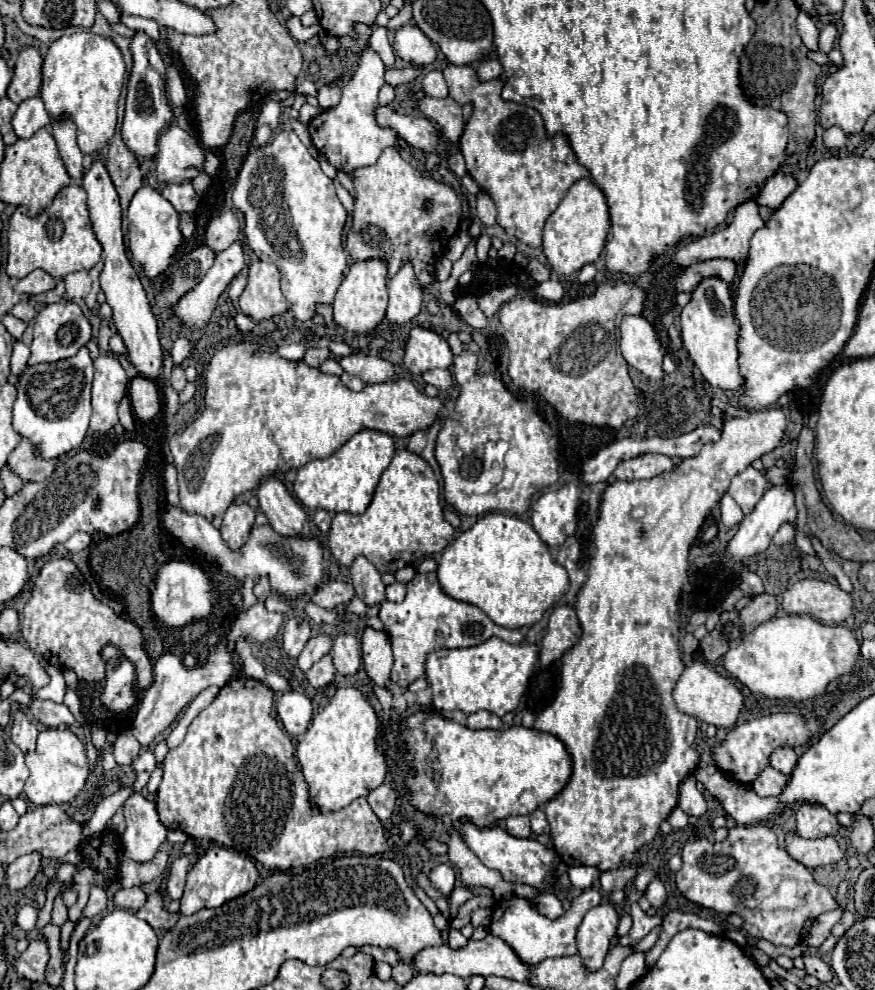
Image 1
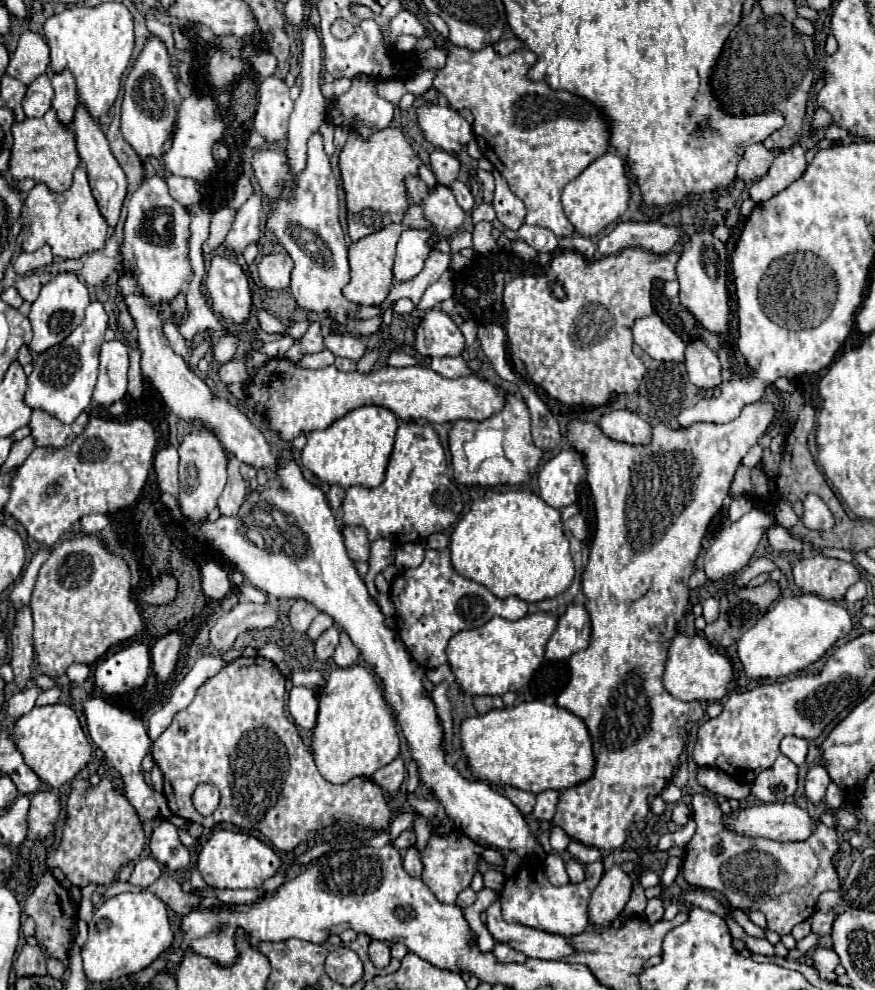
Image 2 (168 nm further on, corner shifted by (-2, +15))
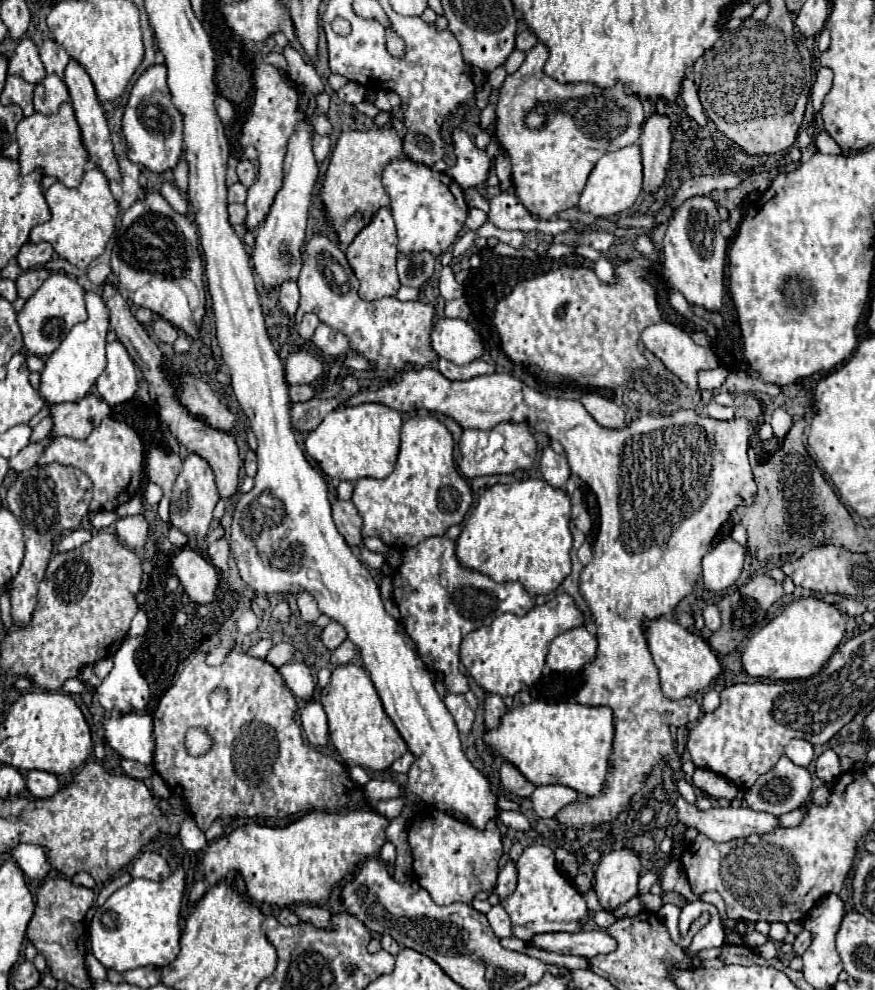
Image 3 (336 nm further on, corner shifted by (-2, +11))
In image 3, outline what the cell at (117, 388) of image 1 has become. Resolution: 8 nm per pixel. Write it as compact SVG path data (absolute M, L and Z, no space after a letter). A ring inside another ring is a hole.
M120 341L106 345L106 361L108 365L96 381L100 397L112 407L134 399L138 393L138 375L134 361Z

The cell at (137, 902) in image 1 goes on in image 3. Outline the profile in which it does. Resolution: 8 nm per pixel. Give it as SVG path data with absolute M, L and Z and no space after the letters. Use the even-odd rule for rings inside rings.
M144 851L132 867L132 877L146 877L150 881L162 881L166 877L170 877L172 869L168 865L168 861L154 851Z

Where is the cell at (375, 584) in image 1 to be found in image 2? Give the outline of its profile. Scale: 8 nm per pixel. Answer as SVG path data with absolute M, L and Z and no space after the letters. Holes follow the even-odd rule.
M344 527L344 545L348 551L348 557L352 561L370 561L370 541L368 541L368 533L362 527Z

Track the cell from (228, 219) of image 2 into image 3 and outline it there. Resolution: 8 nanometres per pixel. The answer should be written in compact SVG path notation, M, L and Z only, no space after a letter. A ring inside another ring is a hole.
M230 203L228 213L230 213L230 223L232 223L232 225L244 223L244 219L246 219L246 207L240 205L240 203Z

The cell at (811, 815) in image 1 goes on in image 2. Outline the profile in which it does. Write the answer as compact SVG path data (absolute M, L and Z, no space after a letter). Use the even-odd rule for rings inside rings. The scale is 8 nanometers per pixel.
M814 765L810 767L808 775L806 775L806 799L812 803L812 805L820 805L824 803L824 793L826 793L826 787L830 783L830 777L826 773L826 769L822 765Z

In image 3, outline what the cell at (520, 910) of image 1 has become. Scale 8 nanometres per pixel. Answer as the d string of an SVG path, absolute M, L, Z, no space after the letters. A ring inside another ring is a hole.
M530 845L518 859L518 887L502 901L502 907L512 919L512 935L522 941L532 941L538 933L568 931L574 933L588 921L588 907L580 891L554 865L554 851L546 845Z

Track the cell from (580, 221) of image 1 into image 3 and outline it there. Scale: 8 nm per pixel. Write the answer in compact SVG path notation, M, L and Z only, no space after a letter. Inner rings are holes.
M628 145L618 151L606 153L598 159L596 167L592 169L586 189L580 195L578 209L588 211L596 217L612 217L616 213L628 211L642 191L642 159L640 159L640 145Z

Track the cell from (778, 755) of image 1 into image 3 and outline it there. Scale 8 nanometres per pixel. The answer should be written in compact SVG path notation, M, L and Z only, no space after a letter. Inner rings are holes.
M792 739L788 745L786 745L786 757L790 757L796 765L802 765L802 767L808 767L814 759L814 749L812 749L812 743L804 741L804 739Z

